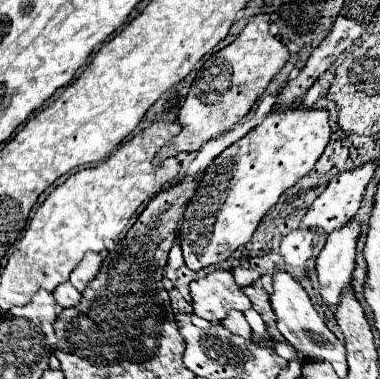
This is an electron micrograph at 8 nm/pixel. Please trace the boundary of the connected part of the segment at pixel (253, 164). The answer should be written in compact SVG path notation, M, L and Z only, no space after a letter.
M295 103L289 109L273 107L261 125L213 159L187 203L181 221L179 239L185 265L199 271L225 261L237 247L245 245L267 209L279 201L281 193L313 169L329 143L329 135L329 111L307 109L303 103Z

